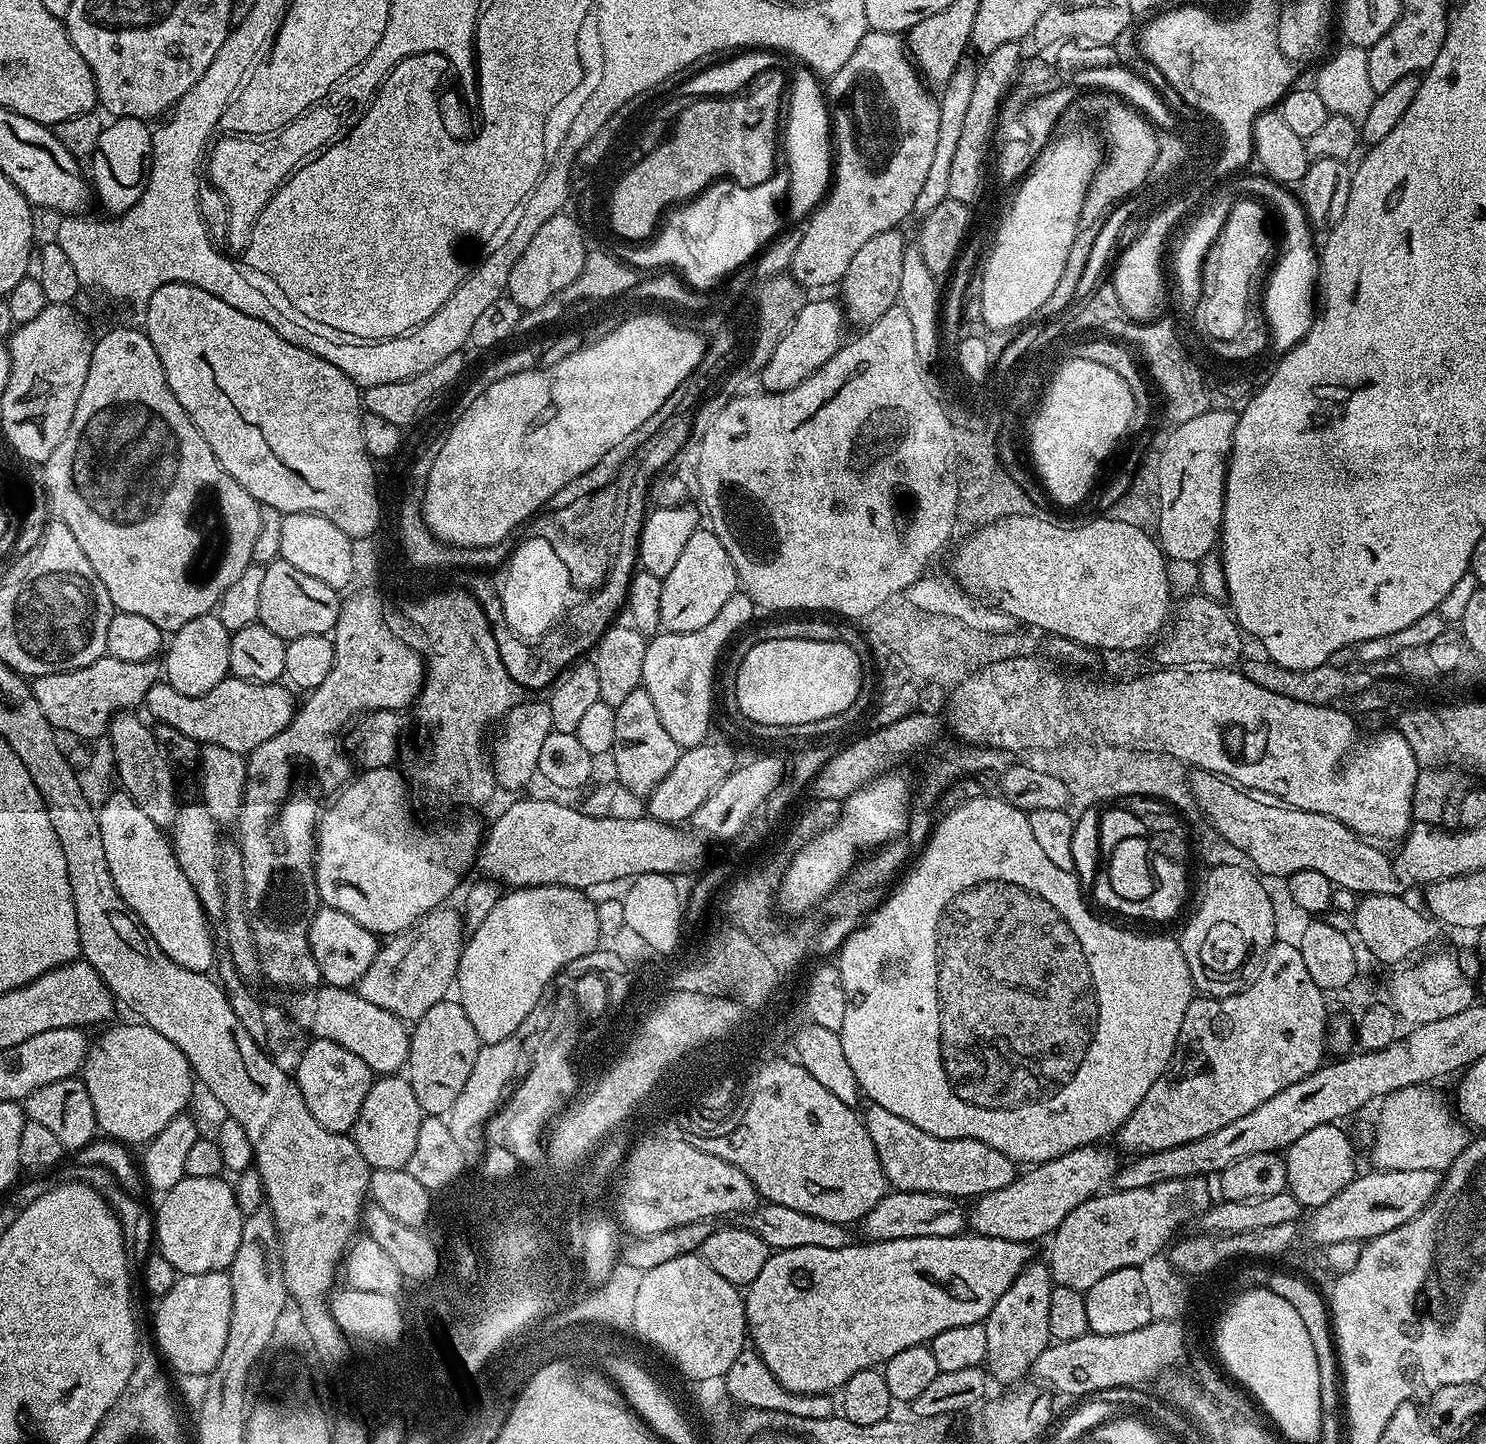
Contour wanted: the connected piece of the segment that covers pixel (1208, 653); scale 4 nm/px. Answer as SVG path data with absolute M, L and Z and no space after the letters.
M1203 594L1195 595L1188 596L1181 604L1179 601L1175 605L1170 627L1155 641L1157 665L1169 668L1181 666L1232 668L1235 660L1241 659L1240 651L1244 648L1245 637L1242 635L1240 625L1219 599Z

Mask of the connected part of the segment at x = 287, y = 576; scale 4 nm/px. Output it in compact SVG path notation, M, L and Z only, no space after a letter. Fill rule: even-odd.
M279 558L263 565L263 570L258 614L259 623L264 624L266 630L274 630L278 638L287 642L294 638L322 636L335 629L342 603L337 589L326 586L326 582L318 582L318 578L310 578L310 574Z

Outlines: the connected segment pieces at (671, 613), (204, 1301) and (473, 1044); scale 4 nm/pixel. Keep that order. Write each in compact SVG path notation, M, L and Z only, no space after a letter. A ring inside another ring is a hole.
M704 526L690 534L690 542L686 542L674 570L663 577L663 582L660 622L669 632L702 630L702 626L714 622L718 610L726 606L726 598L738 591L736 567L730 554L726 554L726 546Z
M228 1272L177 1275L174 1286L165 1296L159 1297L156 1308L155 1347L159 1355L180 1372L188 1376L207 1377L218 1366L226 1338L230 1334L232 1313L232 1287Z
M459 999L439 1000L430 1006L430 1010L426 1010L426 1014L422 1014L420 1020L415 1021L408 1038L406 1078L424 1113L447 1117L458 1094L462 1094L462 1086L466 1086L466 1078L470 1078L470 1070L474 1070L480 1046L478 1034L474 1026L470 1026L470 1018L466 1018L466 1010Z

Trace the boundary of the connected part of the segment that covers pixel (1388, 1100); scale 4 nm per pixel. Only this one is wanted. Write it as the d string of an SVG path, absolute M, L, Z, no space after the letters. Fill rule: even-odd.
M1415 1084L1383 1097L1379 1105L1380 1117L1376 1120L1376 1137L1372 1140L1372 1160L1377 1169L1390 1170L1446 1170L1462 1154L1470 1139L1467 1127L1458 1119L1457 1113L1435 1092L1435 1087Z

